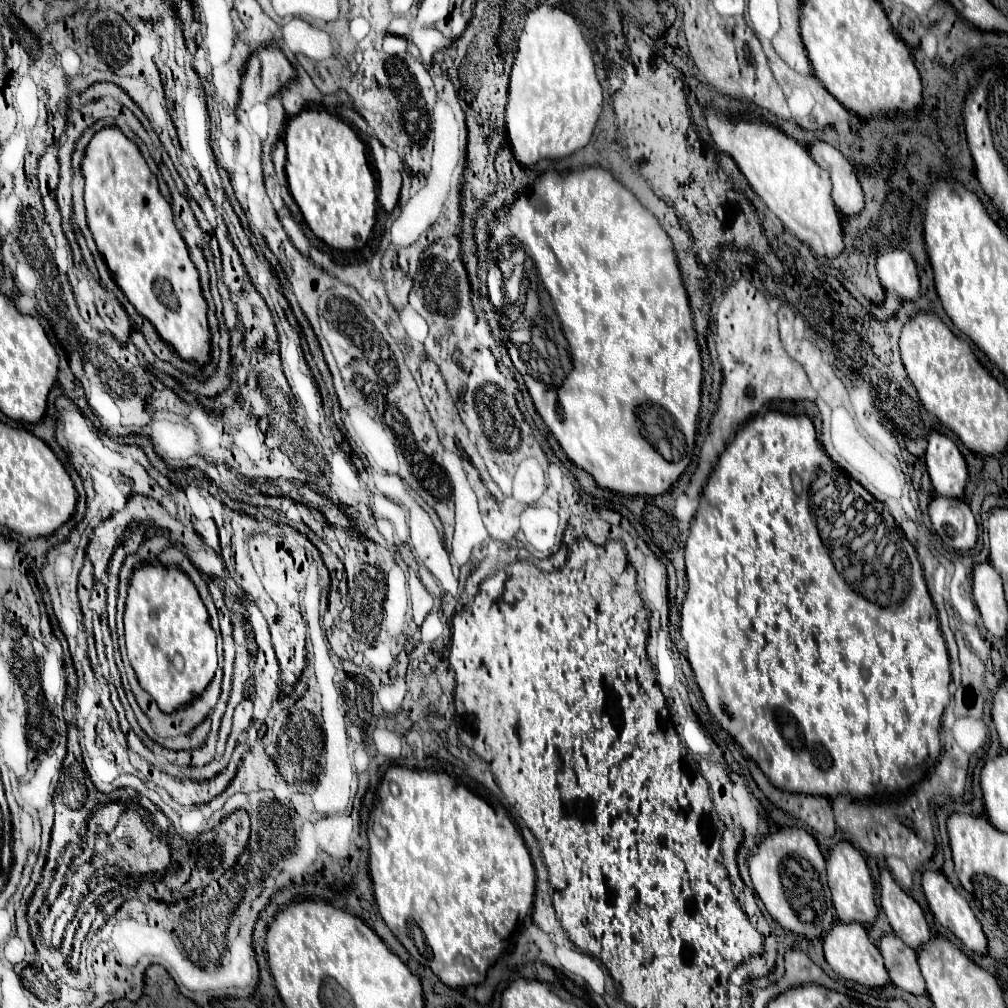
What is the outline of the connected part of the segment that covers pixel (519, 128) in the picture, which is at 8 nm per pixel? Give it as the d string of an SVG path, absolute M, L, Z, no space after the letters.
M560 7L532 9L518 37L506 105L506 133L518 163L530 167L540 159L560 159L588 145L602 105L602 87L580 23Z

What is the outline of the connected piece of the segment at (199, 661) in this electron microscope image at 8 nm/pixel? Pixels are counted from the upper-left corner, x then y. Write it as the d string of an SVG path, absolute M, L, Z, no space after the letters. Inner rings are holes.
M160 563L136 565L128 587L124 629L128 659L136 677L162 711L176 711L188 705L212 681L218 667L216 635L196 585L178 567ZM176 655L182 655L182 665L178 665Z

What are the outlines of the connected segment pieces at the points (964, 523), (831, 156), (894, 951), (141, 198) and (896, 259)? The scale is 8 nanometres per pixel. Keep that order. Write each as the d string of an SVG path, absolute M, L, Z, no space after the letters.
M936 495L928 505L934 531L952 549L972 549L978 539L978 525L970 507L962 499Z
M814 141L808 147L812 159L828 171L832 179L832 199L844 215L860 213L864 209L862 189L850 161L832 145L824 141Z
M888 933L880 939L880 953L884 957L890 983L914 995L922 995L926 991L926 983L916 961L916 951L912 947L902 943L902 939L894 933Z
M118 127L100 129L84 151L82 175L86 179L84 201L86 201L88 227L94 235L100 255L110 267L114 281L124 291L124 295L134 305L134 309L142 317L152 321L158 335L168 345L172 345L184 361L194 359L196 363L204 365L210 359L210 329L206 321L206 301L202 297L198 271L190 261L190 253L182 235L174 227L172 205L162 197L158 189L158 181L150 171L146 159L142 157L138 145L132 143Z
M890 249L876 261L876 271L882 287L900 299L916 301L920 293L916 263L904 249Z

